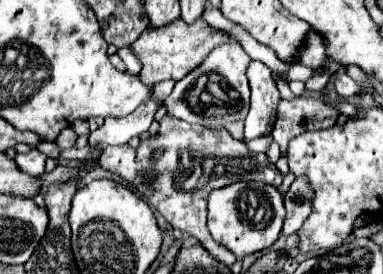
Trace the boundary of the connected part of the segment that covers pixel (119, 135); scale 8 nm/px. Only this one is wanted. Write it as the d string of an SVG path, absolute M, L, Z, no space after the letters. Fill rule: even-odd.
M152 98L152 102L146 102L144 106L138 106L128 116L106 118L104 124L98 130L90 132L88 146L90 148L96 148L96 146L108 148L108 146L126 144L130 138L140 136L142 132L146 132L150 128L150 124L154 122L156 110L158 110L158 104Z

